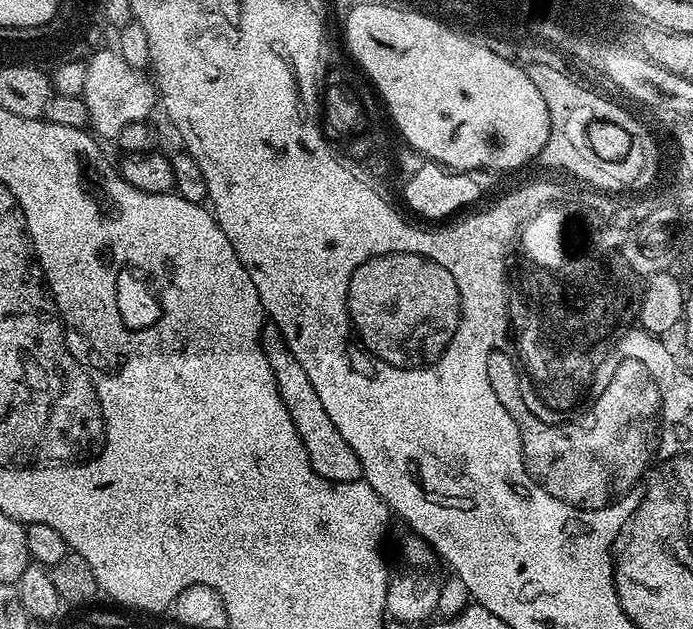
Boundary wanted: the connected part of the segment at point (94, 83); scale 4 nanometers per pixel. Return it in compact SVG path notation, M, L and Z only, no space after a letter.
M108 46L98 49L87 58L86 63L88 69L83 100L88 111L89 127L99 139L115 141L119 139L123 126L148 120L155 108L157 111L158 93L155 83L141 69L132 68L130 62L122 58L120 51Z

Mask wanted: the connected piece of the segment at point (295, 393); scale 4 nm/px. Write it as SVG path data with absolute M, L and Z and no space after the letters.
M270 322L264 326L261 332L261 344L274 373L274 380L277 383L283 405L286 406L287 413L290 414L291 421L294 422L295 429L298 430L299 437L306 446L307 456L310 458L311 468L314 472L320 477L336 483L363 479L358 456L354 454L354 450L350 450L345 438L335 429L334 422L331 422L330 416L322 407L322 402L318 402L318 394L315 393L314 386L310 386L310 378L307 377L306 370L302 370L297 359L290 354L283 336L275 324Z

